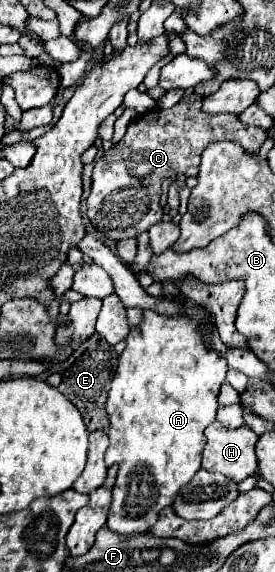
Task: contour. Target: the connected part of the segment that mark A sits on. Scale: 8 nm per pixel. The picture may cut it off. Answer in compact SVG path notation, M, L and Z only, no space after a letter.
M192 307L188 309L188 313L184 313L182 319L168 319L164 315L158 315L154 311L144 311L144 321L140 327L134 327L128 337L126 337L126 349L122 351L120 359L118 359L118 369L116 369L116 375L112 379L112 387L110 387L110 393L108 393L108 401L106 401L106 411L108 411L108 417L110 417L110 447L106 451L106 463L116 463L120 469L118 469L118 477L116 477L116 483L114 483L114 491L112 491L112 507L110 507L110 513L108 513L108 521L106 521L106 527L114 533L120 533L120 535L142 535L142 533L148 533L150 527L156 523L160 511L164 507L170 507L172 505L172 499L176 499L176 491L180 491L182 485L190 483L190 479L196 475L196 471L200 469L200 461L202 461L202 451L204 451L204 429L214 421L216 417L216 409L218 409L218 391L220 391L220 385L224 383L226 379L226 371L228 371L228 365L224 363L224 359L214 353L214 349L210 347L210 343L206 341L206 337L200 335L200 331L196 331L202 315L206 315L206 309L200 309L200 307Z

